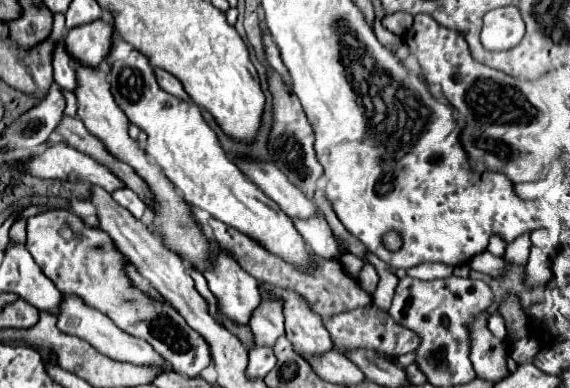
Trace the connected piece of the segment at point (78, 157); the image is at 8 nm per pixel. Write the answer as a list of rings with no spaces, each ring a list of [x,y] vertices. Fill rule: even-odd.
[[[66,143],[48,147],[42,155],[32,157],[24,163],[26,171],[42,179],[68,179],[68,181],[86,181],[98,185],[108,193],[126,187],[108,167],[100,165],[92,157],[72,149]]]

